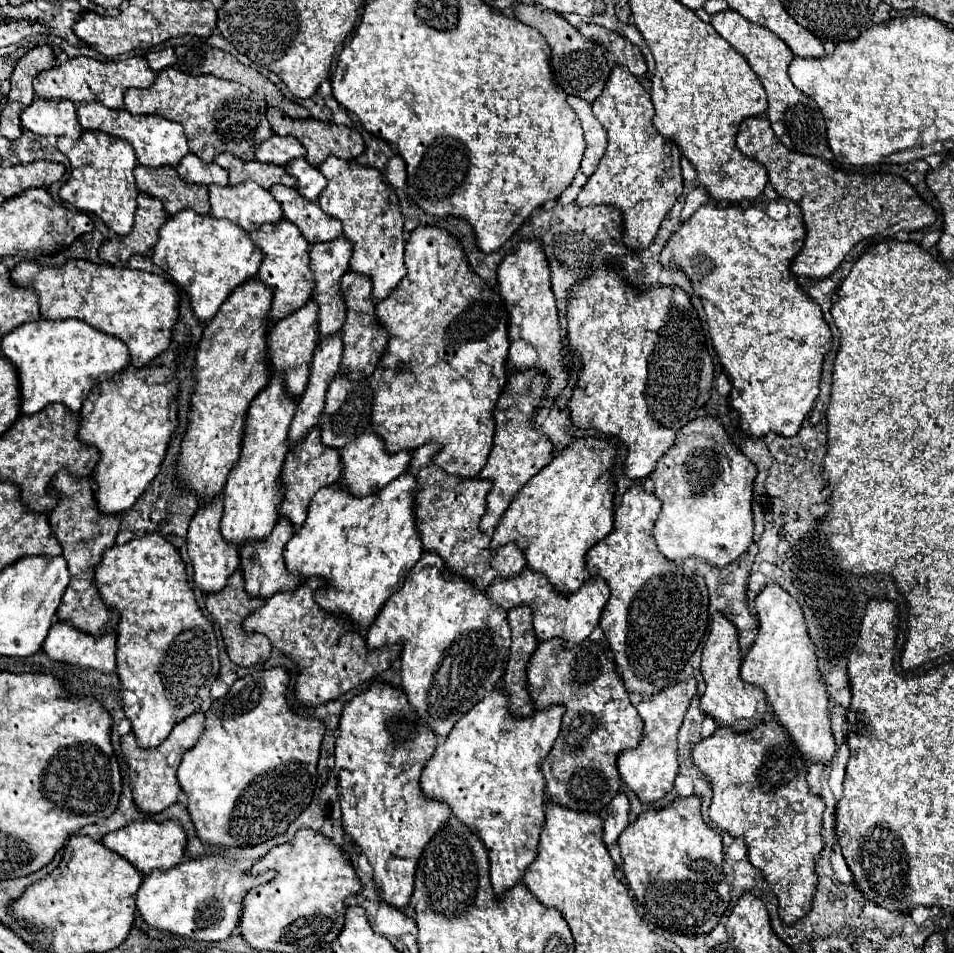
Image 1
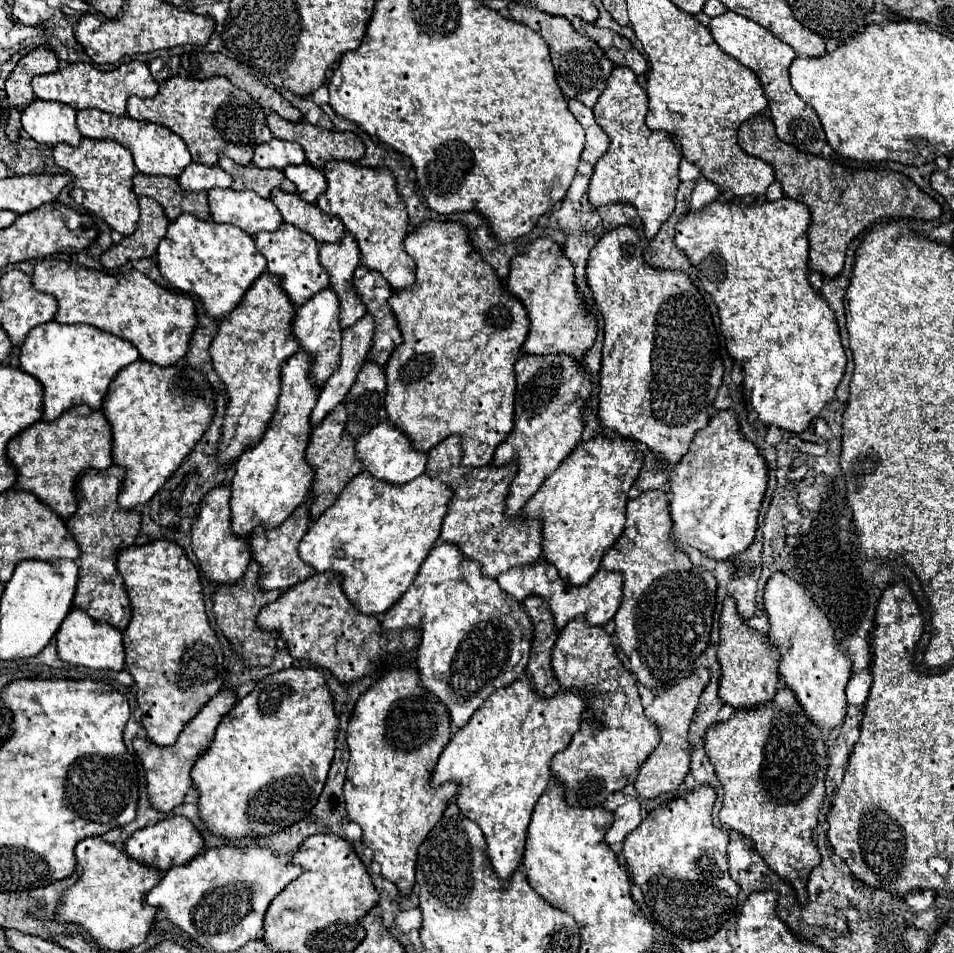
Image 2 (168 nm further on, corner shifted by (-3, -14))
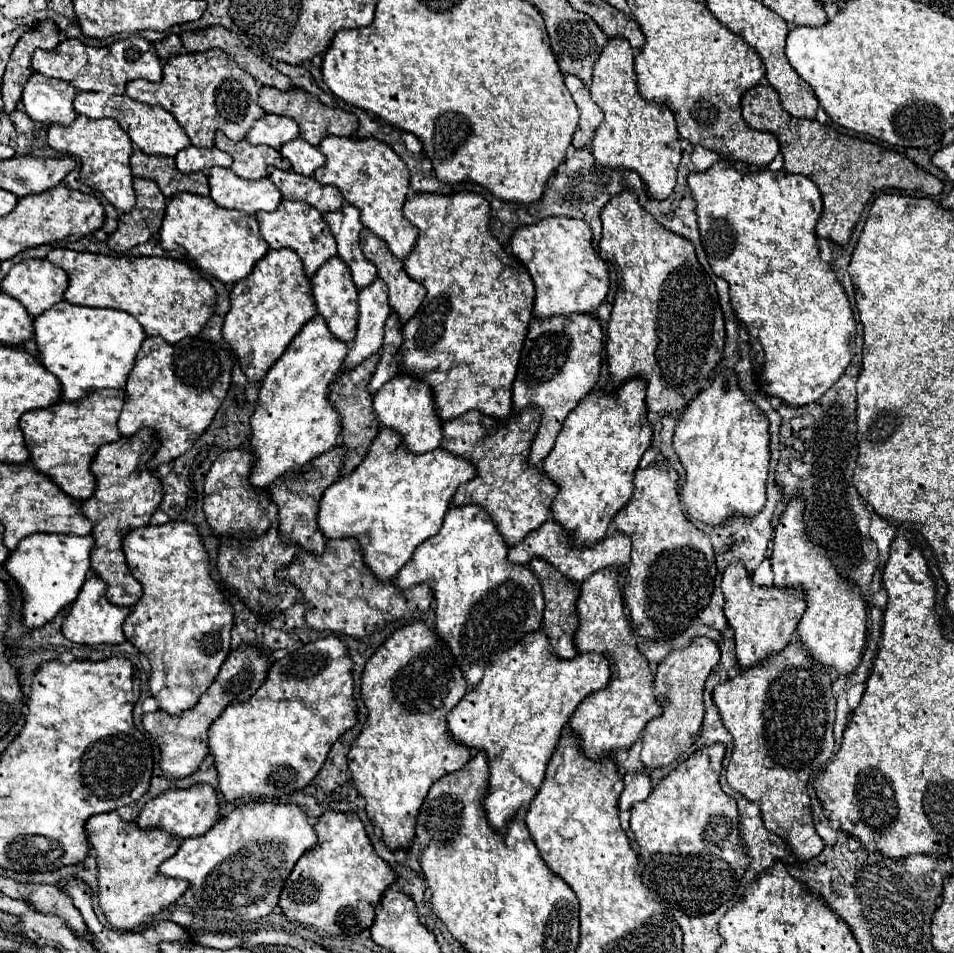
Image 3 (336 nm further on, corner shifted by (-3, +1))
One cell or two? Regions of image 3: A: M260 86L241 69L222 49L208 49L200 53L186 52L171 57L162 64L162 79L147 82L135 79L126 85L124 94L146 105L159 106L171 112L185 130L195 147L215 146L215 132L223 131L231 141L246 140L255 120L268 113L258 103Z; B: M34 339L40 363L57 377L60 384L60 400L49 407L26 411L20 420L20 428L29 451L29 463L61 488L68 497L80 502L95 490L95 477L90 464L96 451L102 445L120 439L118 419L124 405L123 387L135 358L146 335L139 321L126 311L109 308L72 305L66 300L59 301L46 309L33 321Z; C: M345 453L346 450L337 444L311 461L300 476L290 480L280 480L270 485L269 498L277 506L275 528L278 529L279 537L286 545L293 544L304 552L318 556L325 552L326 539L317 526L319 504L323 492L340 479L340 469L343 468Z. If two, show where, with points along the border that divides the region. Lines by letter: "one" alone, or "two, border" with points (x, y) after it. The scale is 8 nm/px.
A: one
B: two, border (122, 390), (120, 388), (102, 388), (92, 390), (78, 399), (60, 400)
C: one

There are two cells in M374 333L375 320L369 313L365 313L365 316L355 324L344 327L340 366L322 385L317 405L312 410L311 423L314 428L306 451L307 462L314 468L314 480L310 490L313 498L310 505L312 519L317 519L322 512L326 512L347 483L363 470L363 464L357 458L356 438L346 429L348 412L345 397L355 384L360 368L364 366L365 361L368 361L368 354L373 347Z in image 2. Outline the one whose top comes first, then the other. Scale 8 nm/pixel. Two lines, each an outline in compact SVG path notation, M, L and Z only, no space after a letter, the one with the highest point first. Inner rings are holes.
M365 313L363 318L360 318L349 327L344 327L342 332L341 344L341 359L340 366L322 385L321 393L317 399L317 405L313 408L311 414L311 423L313 426L318 426L321 421L335 408L337 405L345 401L345 397L350 392L352 385L357 380L360 368L364 366L365 361L368 361L368 354L373 347L373 339L375 333L375 320L372 314Z
M346 401L337 405L318 426L314 426L309 447L306 451L307 462L314 468L314 480L310 490L312 503L310 505L310 515L312 519L317 519L322 512L326 512L347 483L363 470L363 464L357 458L356 438L349 434L346 429L348 412Z

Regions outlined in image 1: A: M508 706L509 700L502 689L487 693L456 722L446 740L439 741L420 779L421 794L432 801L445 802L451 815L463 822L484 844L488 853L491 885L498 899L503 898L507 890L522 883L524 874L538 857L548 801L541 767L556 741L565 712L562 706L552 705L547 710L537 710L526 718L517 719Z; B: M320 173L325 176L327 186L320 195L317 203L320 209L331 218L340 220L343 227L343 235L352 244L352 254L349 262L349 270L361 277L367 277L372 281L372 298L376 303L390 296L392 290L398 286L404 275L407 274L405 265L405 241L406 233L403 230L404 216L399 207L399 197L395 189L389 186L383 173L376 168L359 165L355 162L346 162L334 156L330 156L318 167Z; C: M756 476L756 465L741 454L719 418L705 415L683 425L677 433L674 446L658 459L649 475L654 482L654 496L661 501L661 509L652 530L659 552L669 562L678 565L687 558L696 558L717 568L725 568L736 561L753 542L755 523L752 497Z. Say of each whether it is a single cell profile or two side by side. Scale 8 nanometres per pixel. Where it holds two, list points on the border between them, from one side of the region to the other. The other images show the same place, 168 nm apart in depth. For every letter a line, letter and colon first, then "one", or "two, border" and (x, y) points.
A: one
B: one
C: one

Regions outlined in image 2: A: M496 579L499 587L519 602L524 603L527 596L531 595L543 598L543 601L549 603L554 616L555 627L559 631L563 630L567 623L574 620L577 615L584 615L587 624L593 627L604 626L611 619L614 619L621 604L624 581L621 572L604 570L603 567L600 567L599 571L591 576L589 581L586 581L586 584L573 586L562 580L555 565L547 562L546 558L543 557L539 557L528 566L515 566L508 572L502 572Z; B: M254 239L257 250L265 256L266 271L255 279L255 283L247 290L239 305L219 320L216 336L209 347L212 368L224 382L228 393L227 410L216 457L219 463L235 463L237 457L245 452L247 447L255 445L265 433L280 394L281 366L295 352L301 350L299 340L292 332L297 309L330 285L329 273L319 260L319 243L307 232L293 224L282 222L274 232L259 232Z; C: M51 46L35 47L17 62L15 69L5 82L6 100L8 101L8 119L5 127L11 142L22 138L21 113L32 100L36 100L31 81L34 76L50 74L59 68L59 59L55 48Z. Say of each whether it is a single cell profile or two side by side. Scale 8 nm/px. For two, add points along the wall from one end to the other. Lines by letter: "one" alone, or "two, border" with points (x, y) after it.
A: one
B: two, border (265, 271), (276, 274), (281, 279), (280, 285), (294, 303), (296, 309)
C: one

